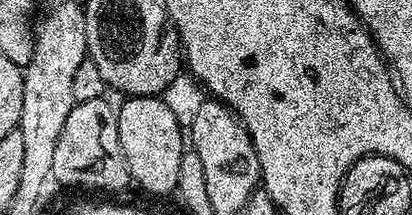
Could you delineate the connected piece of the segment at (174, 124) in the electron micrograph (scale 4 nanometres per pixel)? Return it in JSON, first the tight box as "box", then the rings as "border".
{"box":[116,96,186,196],"border":[[[130,96],[123,102],[125,104],[119,105],[116,114],[118,142],[131,183],[152,196],[175,193],[178,166],[186,150],[185,129],[180,127],[178,118],[174,118],[170,106],[166,106],[160,96]]]}

